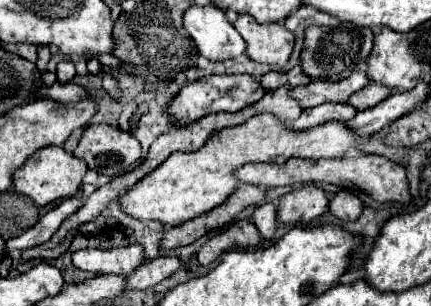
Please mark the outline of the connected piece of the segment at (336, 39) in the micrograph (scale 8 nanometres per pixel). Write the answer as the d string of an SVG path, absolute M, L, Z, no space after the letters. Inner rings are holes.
M346 21L338 27L306 27L300 63L304 75L308 75L312 81L340 81L350 77L352 73L364 71L370 51L372 31L366 27L354 27Z

